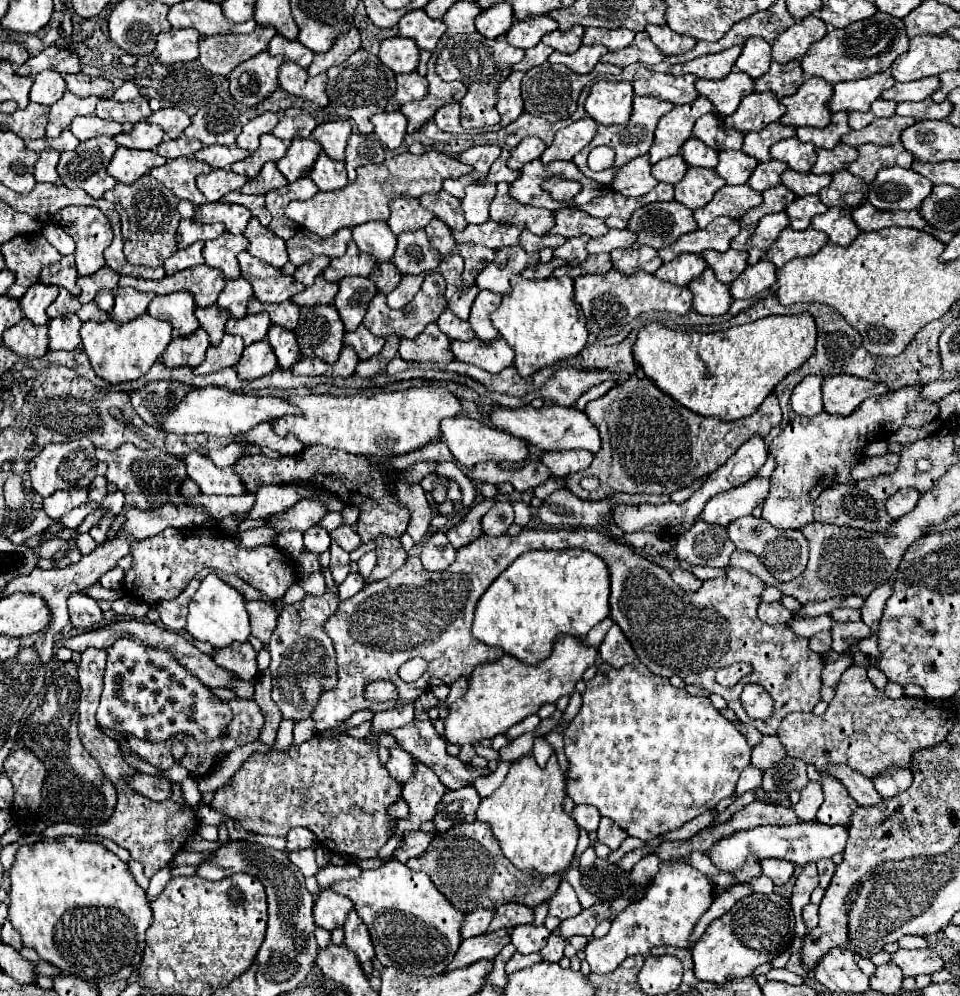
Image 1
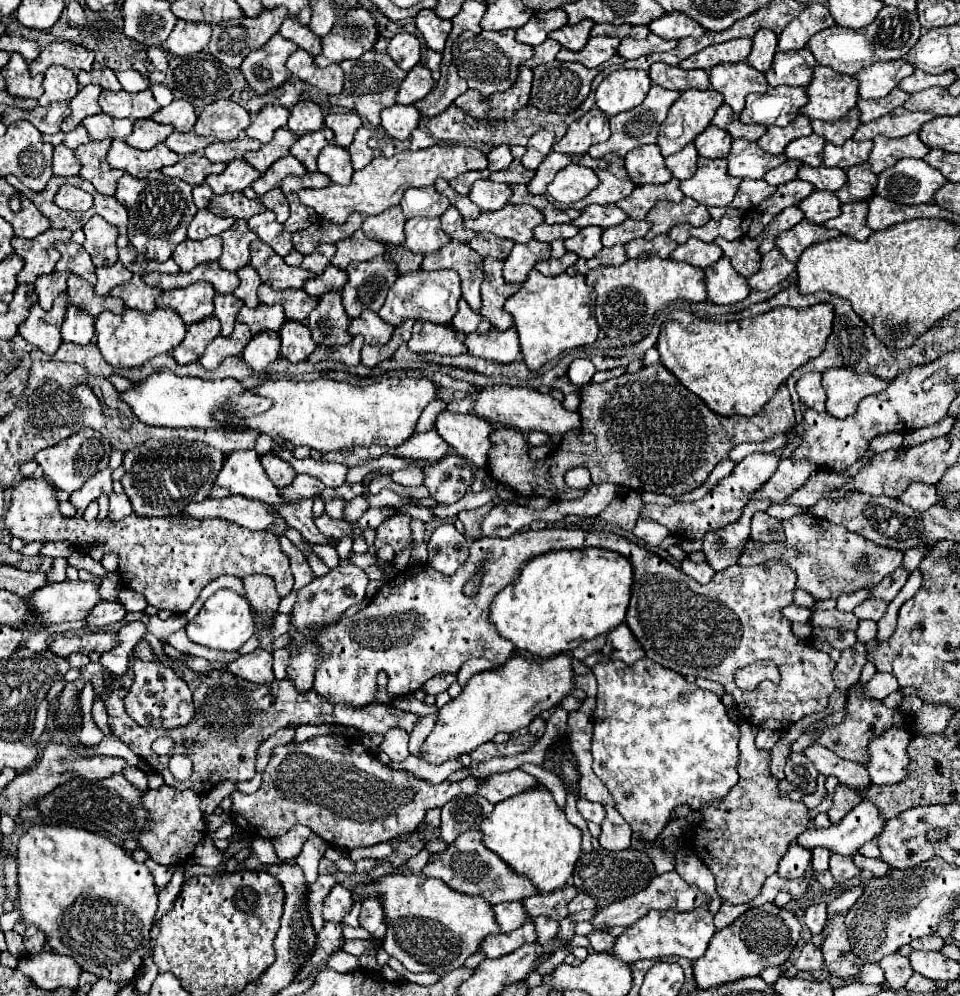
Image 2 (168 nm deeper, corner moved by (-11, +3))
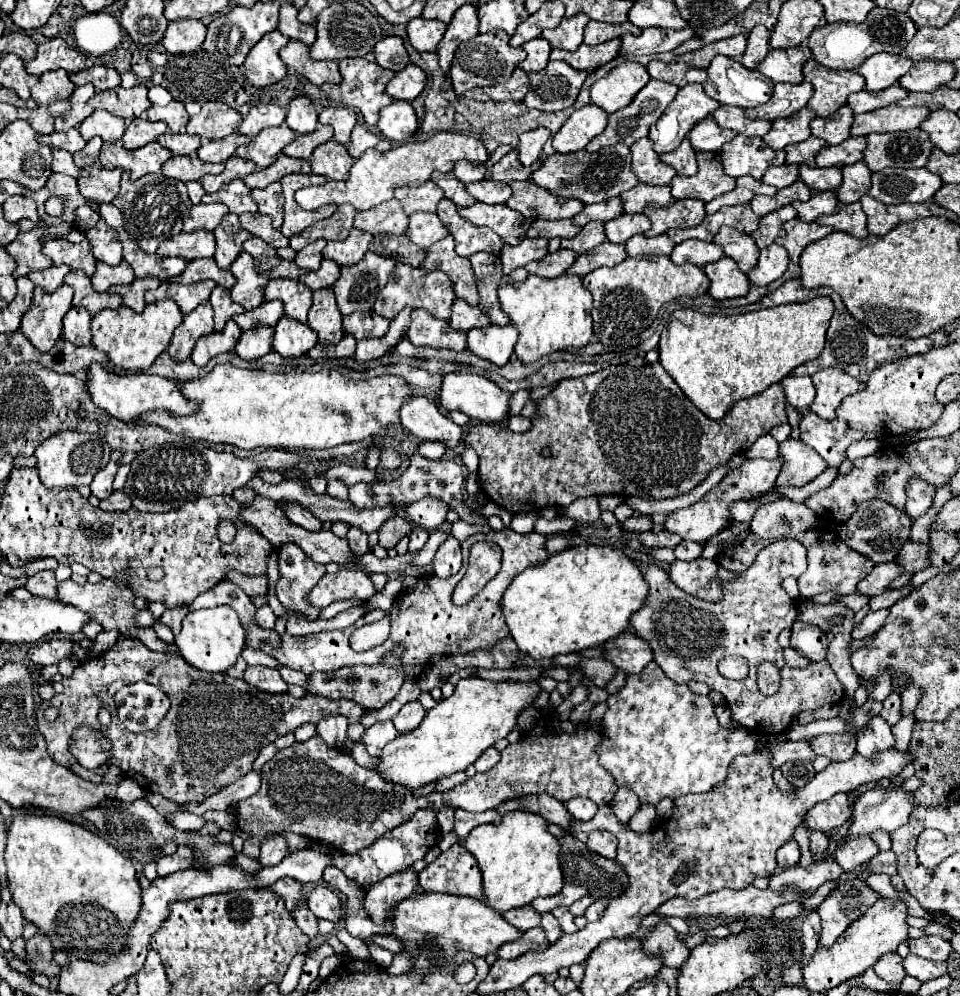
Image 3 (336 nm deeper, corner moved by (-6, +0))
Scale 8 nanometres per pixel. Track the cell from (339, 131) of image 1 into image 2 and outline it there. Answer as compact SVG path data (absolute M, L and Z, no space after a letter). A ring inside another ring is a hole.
M346 112L346 114L328 114L324 118L324 124L334 132L334 142L338 146L348 148L354 140L354 132L360 128L362 120L354 112Z

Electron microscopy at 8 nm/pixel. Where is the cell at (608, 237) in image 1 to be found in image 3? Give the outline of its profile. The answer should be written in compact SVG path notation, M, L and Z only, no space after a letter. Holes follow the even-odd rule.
M621 213L615 219L609 219L605 223L605 235L611 243L625 243L637 233L649 231L649 219L647 215L631 215L631 213Z

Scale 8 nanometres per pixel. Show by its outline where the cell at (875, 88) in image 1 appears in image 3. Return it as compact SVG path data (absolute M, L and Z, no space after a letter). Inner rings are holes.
M877 53L865 59L865 63L857 69L867 85L867 91L881 91L891 87L899 77L903 77L913 67L913 61L903 55L891 55L891 53Z

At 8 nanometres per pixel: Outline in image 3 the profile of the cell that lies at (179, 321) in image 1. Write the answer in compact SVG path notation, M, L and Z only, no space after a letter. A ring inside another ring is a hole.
M163 281L157 289L147 291L145 301L155 303L159 299L173 299L181 307L183 313L189 313L197 305L201 305L209 299L213 287L215 287L215 283L211 283L211 281L201 281L201 283L193 283L193 285L179 285L179 283Z

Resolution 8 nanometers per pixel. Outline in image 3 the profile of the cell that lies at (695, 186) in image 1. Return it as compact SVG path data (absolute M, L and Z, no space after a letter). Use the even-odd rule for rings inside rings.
M697 151L699 171L693 177L677 175L671 181L671 195L675 199L701 199L711 201L735 187L735 179L725 175L719 153Z

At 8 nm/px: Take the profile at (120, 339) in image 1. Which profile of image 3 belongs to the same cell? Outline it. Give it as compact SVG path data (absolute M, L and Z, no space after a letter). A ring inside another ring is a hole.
M171 299L155 301L153 305L147 305L143 313L135 313L125 305L117 309L103 309L91 321L93 345L107 353L117 371L147 371L151 363L167 349L173 331L181 325L181 321L183 313Z

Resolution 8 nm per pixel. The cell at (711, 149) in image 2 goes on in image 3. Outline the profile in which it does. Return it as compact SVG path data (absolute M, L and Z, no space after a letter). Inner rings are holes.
M709 115L703 121L699 121L693 131L689 133L689 141L693 145L695 151L719 151L727 141L731 141L737 133L735 131L727 131L727 129L719 129L715 119Z

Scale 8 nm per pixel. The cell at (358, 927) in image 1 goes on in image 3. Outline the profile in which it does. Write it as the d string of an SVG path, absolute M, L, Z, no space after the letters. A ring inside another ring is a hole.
M407 867L407 871L389 875L387 879L375 883L367 891L365 911L371 915L375 923L383 923L383 919L395 907L395 903L399 903L403 897L409 897L415 889L417 889L417 873L413 871L413 867Z

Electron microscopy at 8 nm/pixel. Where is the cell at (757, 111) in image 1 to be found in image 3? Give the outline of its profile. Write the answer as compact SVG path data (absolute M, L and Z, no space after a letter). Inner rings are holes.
M805 81L799 85L775 85L773 97L755 109L747 109L745 115L749 119L765 119L765 121L789 117L801 107L805 107L811 95L813 95L813 87L811 83Z

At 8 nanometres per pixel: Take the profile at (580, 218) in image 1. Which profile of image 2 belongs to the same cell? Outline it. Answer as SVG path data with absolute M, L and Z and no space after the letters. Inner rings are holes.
M608 204L608 206L588 206L572 222L578 228L584 228L584 226L600 226L602 230L606 230L606 228L612 228L612 226L624 222L624 220L626 220L624 210L620 210L616 204Z

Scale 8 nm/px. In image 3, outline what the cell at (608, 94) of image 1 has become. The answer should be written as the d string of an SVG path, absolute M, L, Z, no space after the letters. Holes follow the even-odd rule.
M625 61L591 85L591 101L607 113L619 111L631 103L649 79L651 77L643 65L637 61Z

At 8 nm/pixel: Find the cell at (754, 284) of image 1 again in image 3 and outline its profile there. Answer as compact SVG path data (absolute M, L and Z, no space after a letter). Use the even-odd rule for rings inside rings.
M773 243L771 247L759 251L759 261L747 273L747 277L753 285L769 285L787 271L787 265L789 265L787 251L781 245Z

